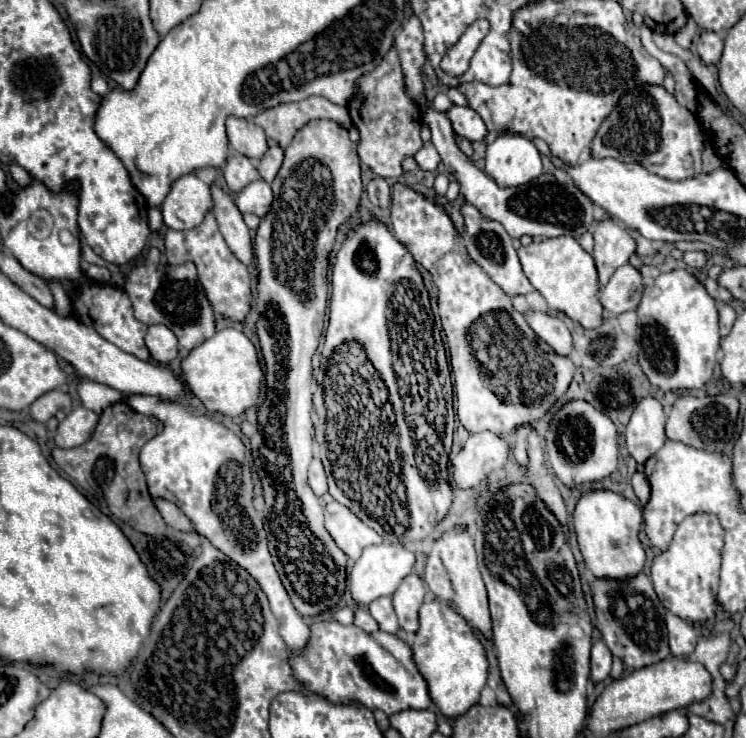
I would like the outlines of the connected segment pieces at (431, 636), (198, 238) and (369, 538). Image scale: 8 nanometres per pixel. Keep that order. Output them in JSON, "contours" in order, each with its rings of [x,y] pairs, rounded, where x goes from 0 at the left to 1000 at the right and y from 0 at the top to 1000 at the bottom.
{"contours":[[[[572,808],[572,813],[567,816],[567,821],[562,827],[562,854],[556,856],[556,867],[551,873],[551,881],[554,881],[554,894],[556,894],[564,916],[572,924],[575,943],[578,943],[580,954],[586,957],[586,962],[597,973],[613,973],[642,951],[642,938],[650,930],[655,900],[653,900],[645,870],[634,859],[634,851],[599,816],[586,816],[586,810]]],[[[283,287],[275,290],[275,298],[256,312],[235,314],[224,312],[221,317],[221,347],[227,358],[243,358],[256,352],[264,360],[267,379],[277,396],[280,409],[286,412],[286,420],[291,428],[307,428],[310,434],[326,434],[336,417],[336,366],[312,347],[310,336],[304,333],[302,322],[294,314],[294,306],[288,301],[288,293]]],[[[449,678],[436,686],[436,715],[471,762],[484,753],[487,743],[511,734],[500,715],[489,713],[468,688]]]]}

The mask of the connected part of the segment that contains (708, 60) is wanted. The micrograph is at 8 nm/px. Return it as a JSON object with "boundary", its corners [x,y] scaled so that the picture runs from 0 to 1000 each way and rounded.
{"boundary":[[[940,41],[937,57],[932,65],[945,87],[961,87],[966,79],[966,70],[969,70],[969,49],[961,43]]]}

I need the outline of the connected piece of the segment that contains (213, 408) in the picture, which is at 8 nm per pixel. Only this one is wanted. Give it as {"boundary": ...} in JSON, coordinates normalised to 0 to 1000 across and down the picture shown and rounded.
{"boundary":[[[299,444],[286,458],[259,472],[243,488],[243,504],[248,523],[275,547],[280,558],[323,564],[334,550],[347,547],[353,501],[347,496],[345,474],[334,458],[315,444]]]}

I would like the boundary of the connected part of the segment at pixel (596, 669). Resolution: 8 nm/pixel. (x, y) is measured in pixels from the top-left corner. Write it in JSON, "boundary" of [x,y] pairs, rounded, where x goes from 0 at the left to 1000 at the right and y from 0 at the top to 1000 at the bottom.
{"boundary":[[[808,867],[798,870],[792,878],[792,921],[808,924],[819,911],[819,883]]]}

